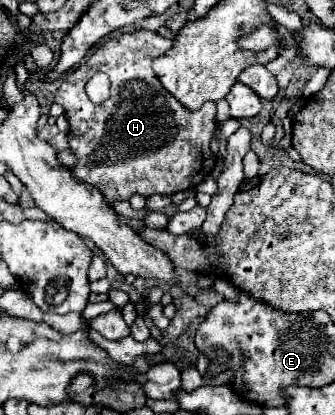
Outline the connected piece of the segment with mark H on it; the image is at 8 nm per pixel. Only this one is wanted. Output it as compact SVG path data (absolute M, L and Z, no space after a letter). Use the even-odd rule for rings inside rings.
M134 31L120 35L118 39L102 43L78 69L64 77L60 89L56 91L54 101L64 107L64 113L72 127L68 133L70 149L78 157L76 167L72 167L70 171L80 181L100 189L100 193L104 193L110 203L114 203L114 199L130 199L136 193L142 197L150 197L154 193L172 195L178 191L186 191L200 185L200 181L214 169L216 155L210 151L210 139L219 127L214 121L216 103L208 101L198 111L190 113L160 85L158 77L152 71L152 61L170 49L172 41L152 31ZM98 71L108 73L112 83L112 95L104 105L94 105L84 91L88 79Z

